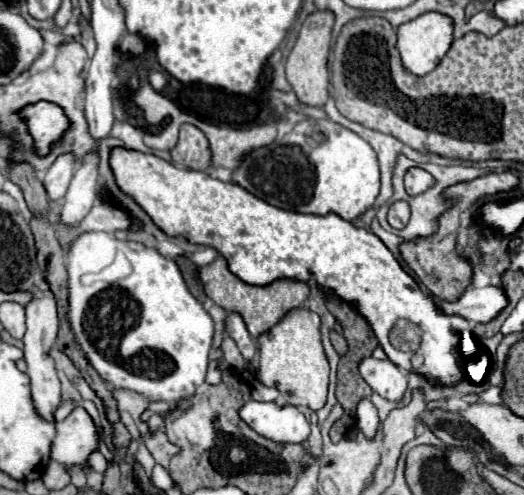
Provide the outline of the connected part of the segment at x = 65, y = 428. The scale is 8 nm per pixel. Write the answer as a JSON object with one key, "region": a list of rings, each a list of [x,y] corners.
{"region":[[[82,406],[74,408],[74,412],[66,420],[56,422],[56,438],[52,442],[52,460],[60,462],[66,468],[74,466],[74,464],[84,464],[88,454],[98,448],[98,444],[96,444],[98,432],[100,432],[100,428],[92,424],[92,418],[88,416],[88,412]]]}

